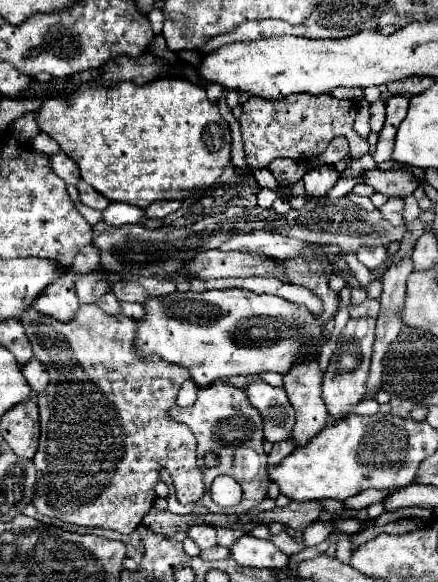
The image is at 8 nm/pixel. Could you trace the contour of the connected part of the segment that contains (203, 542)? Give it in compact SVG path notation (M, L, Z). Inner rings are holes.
M195 525L189 529L189 537L201 547L211 547L215 545L215 529L213 527L207 527L207 525Z

